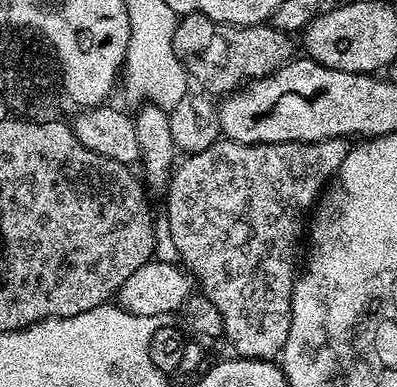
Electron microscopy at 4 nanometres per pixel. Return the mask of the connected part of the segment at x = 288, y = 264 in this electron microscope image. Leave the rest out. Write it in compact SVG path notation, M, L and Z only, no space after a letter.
M228 138L218 139L216 144L205 148L201 152L195 152L184 157L185 161L176 165L171 179L168 181L169 193L165 196L165 216L169 219L169 240L173 248L182 256L184 267L192 272L199 283L199 288L207 298L215 304L223 318L224 339L229 339L229 344L234 348L236 355L252 360L273 360L280 357L285 349L287 334L291 330L291 298L293 297L293 282L299 275L299 260L297 264L297 251L301 248L301 235L306 235L307 224L301 219L318 203L323 189L336 177L337 168L341 165L341 159L346 154L347 148L340 139L317 140L313 144L240 144L237 140Z

